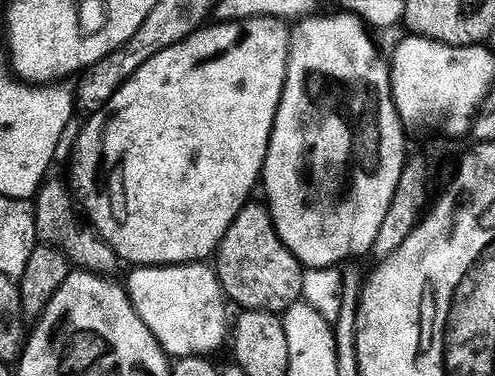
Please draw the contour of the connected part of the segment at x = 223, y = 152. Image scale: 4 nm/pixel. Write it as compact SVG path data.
M273 17L210 25L197 29L185 41L154 55L150 63L143 65L123 85L118 95L110 99L103 113L91 114L85 120L88 122L85 123L84 130L81 131L80 138L76 141L76 150L72 153L72 173L76 176L77 185L75 188L78 190L78 197L82 202L82 209L87 220L109 247L116 252L117 258L121 262L129 261L129 266L132 267L175 266L207 262L220 248L226 231L230 231L230 223L234 223L234 219L244 210L245 205L253 200L252 192L255 189L257 192L262 181L274 119L278 115L278 107L284 94L284 84L288 78L290 29L285 22Z

